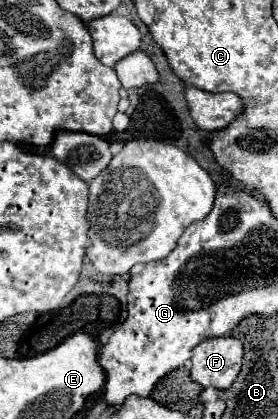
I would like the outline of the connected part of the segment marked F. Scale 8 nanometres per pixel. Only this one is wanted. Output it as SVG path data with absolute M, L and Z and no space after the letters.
M230 335L208 339L194 347L192 379L202 387L228 389L240 373L242 343Z

